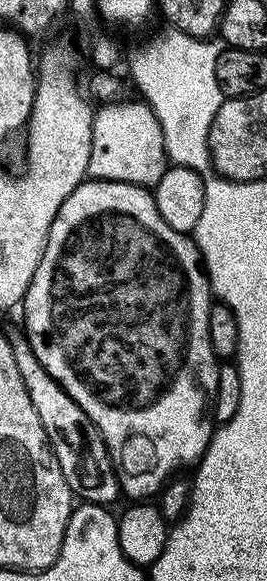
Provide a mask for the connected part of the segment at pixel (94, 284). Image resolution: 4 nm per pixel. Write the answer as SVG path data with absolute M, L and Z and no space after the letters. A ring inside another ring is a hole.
M90 179L83 181L70 194L68 201L60 205L46 238L46 247L36 265L32 285L28 285L28 293L20 304L20 312L26 318L26 339L32 345L32 353L36 353L40 365L44 365L48 374L66 390L68 397L72 397L72 401L76 401L76 405L80 405L80 409L88 413L92 425L96 425L96 429L102 434L121 494L125 498L127 495L127 500L146 501L157 496L171 482L175 474L173 471L178 466L193 468L208 449L212 434L212 404L220 366L214 342L210 340L211 306L210 278L206 275L197 243L187 232L172 229L172 225L168 225L168 221L160 217L160 209L156 207L154 192L150 187L138 187L134 183L113 183L107 179Z

